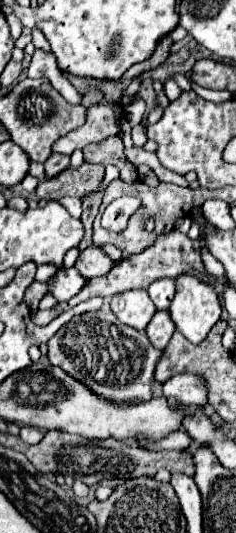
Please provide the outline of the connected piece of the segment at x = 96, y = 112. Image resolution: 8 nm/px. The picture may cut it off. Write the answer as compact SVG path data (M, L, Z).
M98 104L94 108L88 110L88 118L86 124L78 130L72 130L70 134L66 134L64 138L60 138L58 142L54 142L54 150L58 154L72 154L76 148L84 148L88 144L94 142L102 142L108 136L116 136L118 134L118 118L122 114L122 108L116 106L106 106L106 104Z

